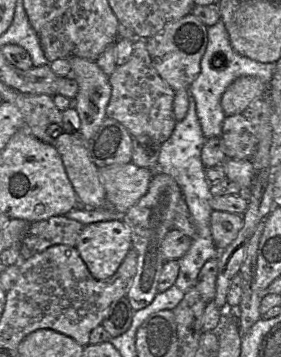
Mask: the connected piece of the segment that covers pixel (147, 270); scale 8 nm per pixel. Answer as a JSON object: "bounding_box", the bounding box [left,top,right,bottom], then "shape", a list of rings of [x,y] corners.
{"bounding_box":[122,173,183,311],"shape":[[[155,173],[147,193],[122,217],[131,231],[132,249],[137,253],[137,272],[126,295],[132,308],[137,311],[147,307],[158,293],[158,282],[165,262],[162,243],[167,233],[174,228],[174,220],[180,199],[183,197],[180,186],[168,174]]]}

